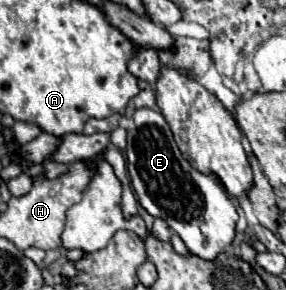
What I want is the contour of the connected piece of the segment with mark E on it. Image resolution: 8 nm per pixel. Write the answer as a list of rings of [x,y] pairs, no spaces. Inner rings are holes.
[[[140,108],[134,112],[134,124],[136,124],[134,130],[128,132],[126,166],[128,166],[128,174],[130,174],[132,188],[134,188],[138,202],[154,218],[166,220],[170,224],[170,228],[184,240],[186,248],[194,256],[200,256],[204,260],[216,260],[220,254],[224,254],[228,250],[228,246],[232,246],[234,236],[236,236],[238,212],[236,212],[232,196],[226,192],[226,188],[222,188],[222,182],[218,180],[218,176],[206,176],[206,174],[198,172],[196,168],[192,168],[192,164],[178,150],[178,146],[172,138],[170,126],[160,112],[154,112],[150,108]]]

